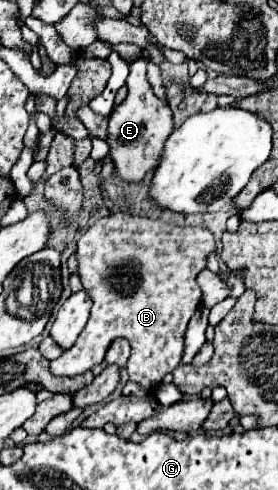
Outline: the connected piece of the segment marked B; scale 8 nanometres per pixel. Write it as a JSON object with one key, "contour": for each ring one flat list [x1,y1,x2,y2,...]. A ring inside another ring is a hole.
{"contour":[[115,212,107,218,93,222,89,230,77,240,75,250,79,264,77,274,81,278,83,290,93,300,91,316,75,346,51,362,51,374,61,378,75,378,101,364,113,340,127,338,131,344,131,354,126,366,130,380,141,384,145,390,157,388,163,376,173,372,173,368,181,362,183,334,191,316,201,306,203,298,203,292,197,284,197,276,207,266,207,256,211,252,215,252,215,238,207,228,175,226,163,220,131,216,123,212]]}

